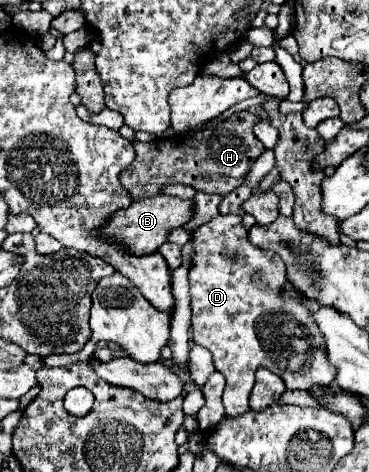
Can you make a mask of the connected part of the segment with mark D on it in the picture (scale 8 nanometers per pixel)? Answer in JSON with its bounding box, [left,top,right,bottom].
[190,214,336,416]

